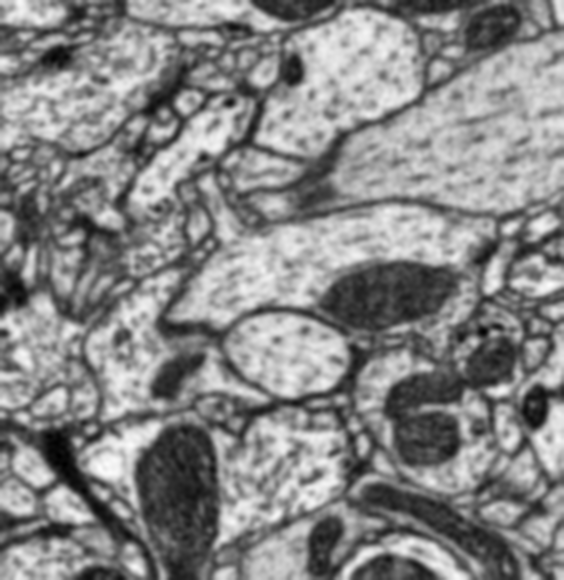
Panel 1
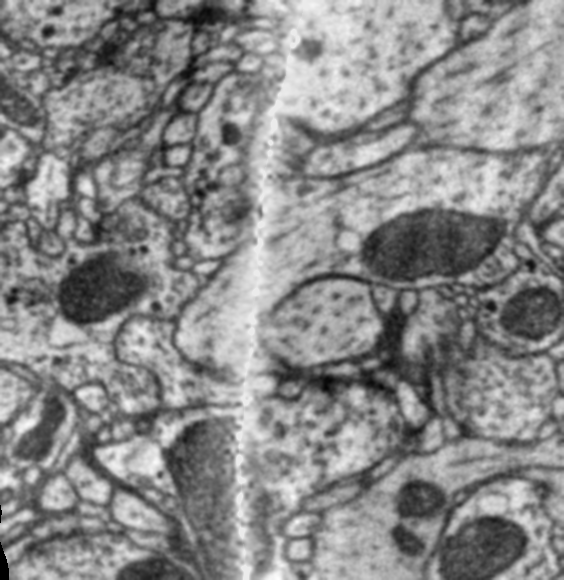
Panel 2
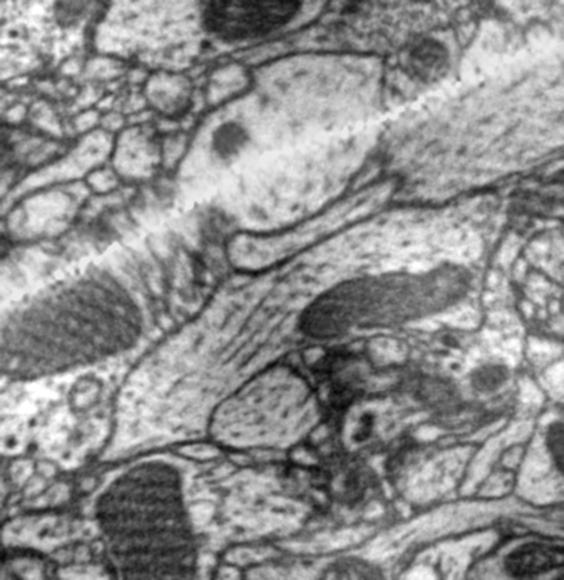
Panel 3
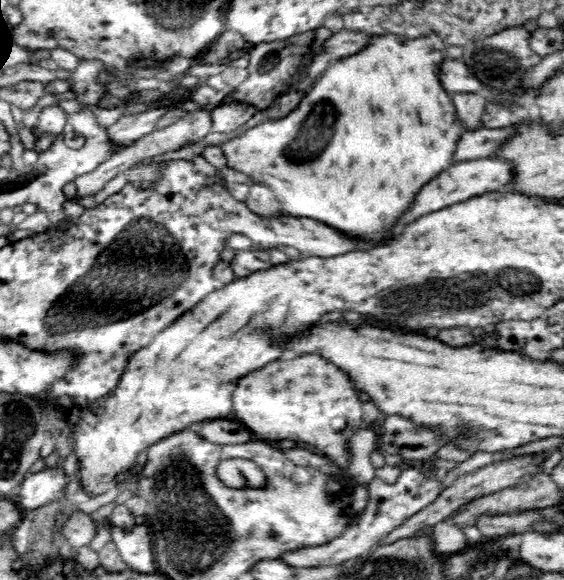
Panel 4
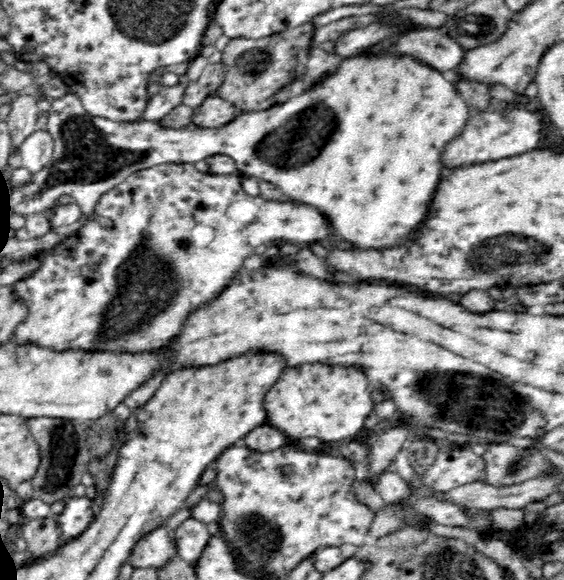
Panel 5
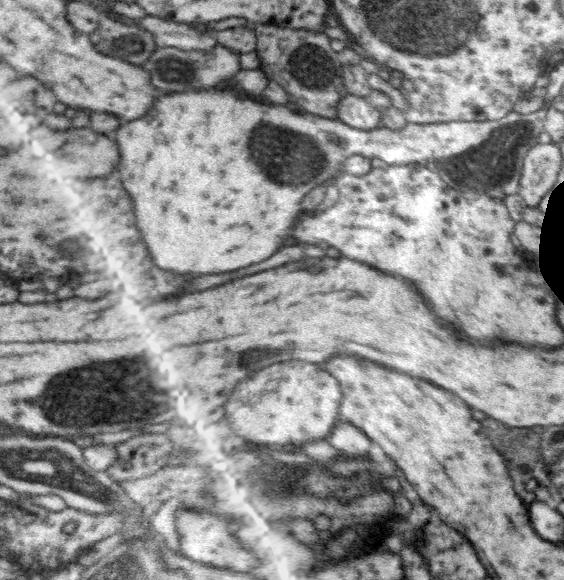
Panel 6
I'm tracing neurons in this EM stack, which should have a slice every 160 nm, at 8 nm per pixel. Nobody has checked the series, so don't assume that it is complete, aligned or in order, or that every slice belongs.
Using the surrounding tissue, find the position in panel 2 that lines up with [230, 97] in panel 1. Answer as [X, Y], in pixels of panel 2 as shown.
[252, 82]

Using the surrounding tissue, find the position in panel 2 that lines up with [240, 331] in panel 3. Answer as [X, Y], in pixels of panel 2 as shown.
[288, 243]

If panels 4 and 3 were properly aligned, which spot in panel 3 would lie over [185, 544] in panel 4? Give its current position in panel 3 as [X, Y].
[153, 563]

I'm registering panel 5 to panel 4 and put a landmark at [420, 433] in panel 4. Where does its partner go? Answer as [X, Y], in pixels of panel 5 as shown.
[446, 415]

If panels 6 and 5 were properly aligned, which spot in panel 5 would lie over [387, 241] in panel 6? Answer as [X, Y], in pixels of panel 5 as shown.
[204, 236]

